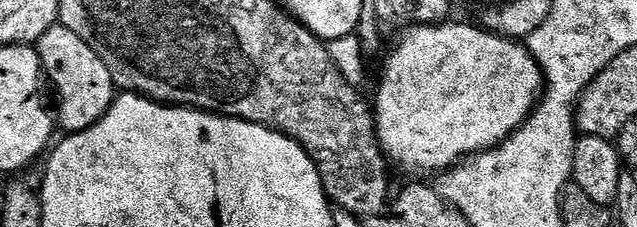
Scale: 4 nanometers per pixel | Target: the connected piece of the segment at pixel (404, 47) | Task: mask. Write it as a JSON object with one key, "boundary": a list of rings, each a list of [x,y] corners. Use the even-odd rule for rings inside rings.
{"boundary":[[[447,21],[445,24],[433,26],[412,26],[405,31],[406,34],[398,42],[398,47],[386,58],[386,67],[382,70],[382,79],[378,82],[378,95],[372,98],[372,111],[374,114],[374,128],[378,133],[378,145],[383,155],[391,163],[394,162],[402,170],[410,174],[434,174],[444,172],[453,164],[460,162],[467,156],[481,154],[484,150],[491,150],[502,139],[507,138],[517,126],[525,122],[530,111],[534,109],[543,89],[544,79],[535,60],[526,50],[521,41],[508,38],[499,38],[489,30],[483,30],[481,25],[465,26],[462,22]]]}

